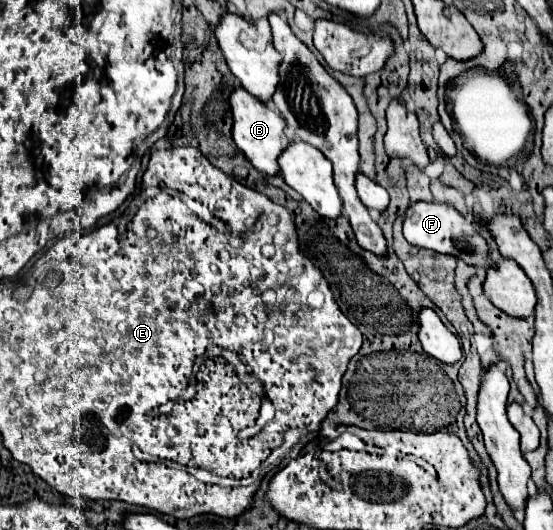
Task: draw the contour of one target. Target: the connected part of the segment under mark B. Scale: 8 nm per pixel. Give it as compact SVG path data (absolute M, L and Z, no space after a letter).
M237 86L231 90L229 106L233 114L233 140L237 148L247 156L247 160L263 174L279 174L277 158L287 148L289 138L283 134L285 120L279 112L275 112L271 106L263 104L257 96L247 92L243 86Z

